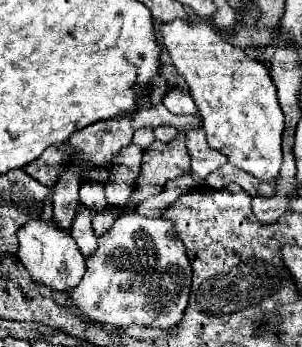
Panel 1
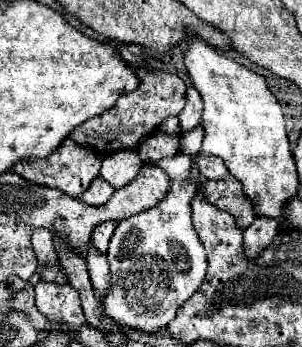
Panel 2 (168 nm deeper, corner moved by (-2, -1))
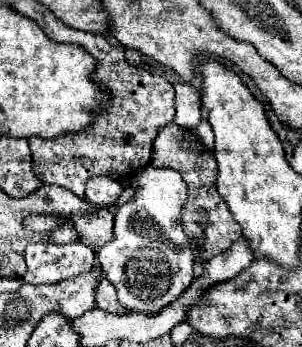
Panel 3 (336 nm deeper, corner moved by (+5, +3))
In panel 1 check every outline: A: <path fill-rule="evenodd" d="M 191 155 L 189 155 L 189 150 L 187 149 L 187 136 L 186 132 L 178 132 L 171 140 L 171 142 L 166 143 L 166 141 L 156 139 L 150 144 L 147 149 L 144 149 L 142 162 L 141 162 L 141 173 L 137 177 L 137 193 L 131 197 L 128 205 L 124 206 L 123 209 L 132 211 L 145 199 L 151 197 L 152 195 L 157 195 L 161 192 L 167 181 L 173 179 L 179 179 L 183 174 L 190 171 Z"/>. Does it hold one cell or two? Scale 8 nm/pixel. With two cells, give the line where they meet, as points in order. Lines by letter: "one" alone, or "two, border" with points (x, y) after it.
A: one

